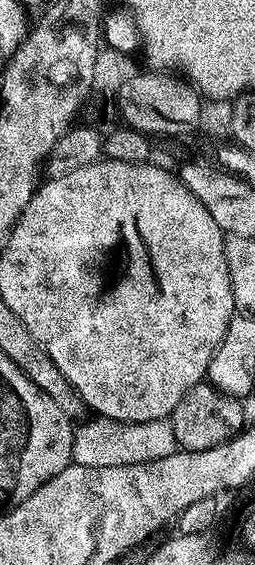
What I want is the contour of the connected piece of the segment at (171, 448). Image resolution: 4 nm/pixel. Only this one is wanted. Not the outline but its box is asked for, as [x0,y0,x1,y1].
[73,417,178,469]

